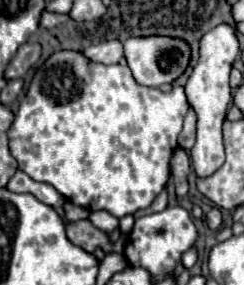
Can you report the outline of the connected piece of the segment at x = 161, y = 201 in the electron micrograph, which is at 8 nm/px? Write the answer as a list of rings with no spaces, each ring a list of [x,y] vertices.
[[[165,187],[161,194],[153,201],[153,203],[146,208],[145,210],[139,210],[134,214],[134,217],[137,219],[143,215],[147,215],[153,212],[159,212],[164,210],[168,206],[168,191]]]

